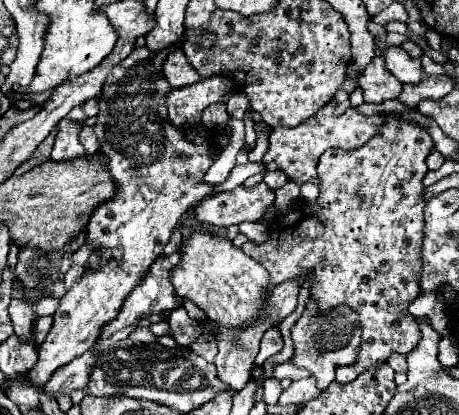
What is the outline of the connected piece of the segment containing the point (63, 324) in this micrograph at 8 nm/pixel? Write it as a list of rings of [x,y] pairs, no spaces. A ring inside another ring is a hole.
[[[145,46],[135,48],[113,72],[109,78],[115,78],[113,82],[107,82],[103,86],[103,98],[101,98],[101,112],[99,112],[99,122],[95,126],[97,138],[101,142],[99,152],[109,158],[109,172],[119,186],[119,192],[115,200],[109,200],[107,204],[101,204],[87,226],[87,246],[91,248],[91,256],[85,262],[85,272],[81,280],[73,284],[71,290],[65,292],[63,298],[59,298],[59,308],[53,314],[53,326],[47,334],[47,340],[39,348],[39,360],[37,366],[31,370],[31,376],[27,376],[27,382],[31,384],[45,384],[51,374],[59,368],[69,364],[73,358],[85,354],[87,350],[93,348],[95,340],[101,334],[101,328],[115,320],[119,314],[123,300],[131,294],[135,286],[139,286],[149,272],[151,264],[161,256],[163,246],[169,242],[171,232],[175,224],[179,222],[181,214],[207,198],[213,186],[203,184],[203,176],[213,164],[209,152],[217,152],[217,140],[207,140],[205,144],[197,146],[189,142],[183,134],[183,130],[171,126],[167,120],[167,108],[165,108],[165,96],[171,92],[171,86],[167,80],[161,76],[161,66],[163,66],[163,56],[167,56],[169,50],[163,52],[151,52]],[[109,250],[111,256],[109,260],[103,260],[99,252]]]

